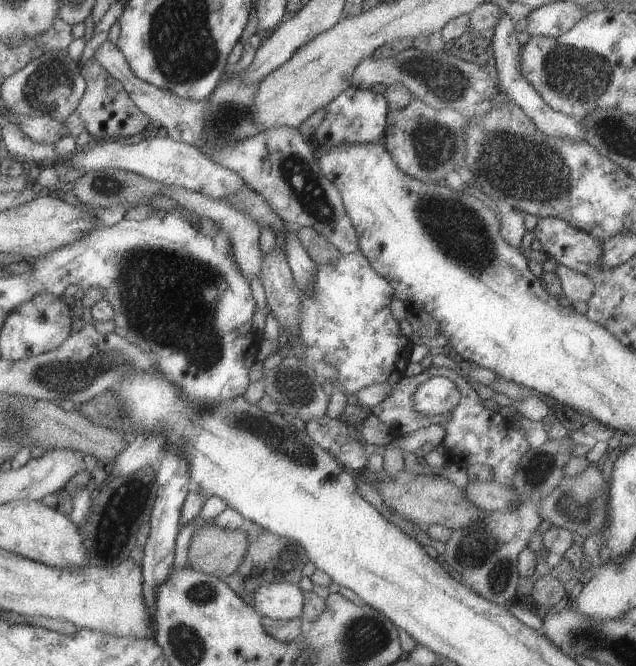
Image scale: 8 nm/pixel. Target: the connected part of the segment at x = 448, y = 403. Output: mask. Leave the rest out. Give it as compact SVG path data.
M431 378L425 386L413 392L413 410L417 416L435 418L453 410L459 404L461 392L447 378Z

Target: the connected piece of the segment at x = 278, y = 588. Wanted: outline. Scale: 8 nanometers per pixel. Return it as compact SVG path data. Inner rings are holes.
M263 584L253 594L255 610L261 618L271 618L275 622L291 622L303 616L303 590L295 584Z

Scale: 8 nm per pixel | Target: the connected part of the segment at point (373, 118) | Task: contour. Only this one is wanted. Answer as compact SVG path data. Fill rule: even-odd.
M349 86L335 100L331 100L323 110L325 110L325 118L321 120L319 126L313 128L313 134L307 136L311 140L315 154L329 152L335 146L357 146L357 144L381 142L385 134L389 104L383 96L371 90L359 90L355 86Z

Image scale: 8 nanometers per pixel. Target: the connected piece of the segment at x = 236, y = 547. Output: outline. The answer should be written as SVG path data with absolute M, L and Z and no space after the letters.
M205 526L189 544L187 566L217 578L235 572L247 554L249 538L241 528L225 530L219 526Z

